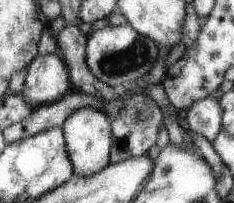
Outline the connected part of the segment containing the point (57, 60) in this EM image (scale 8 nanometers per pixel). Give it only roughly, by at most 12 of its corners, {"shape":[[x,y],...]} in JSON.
{"shape":[[60,52],[39,54],[22,94],[34,108],[56,103],[73,89]]}

